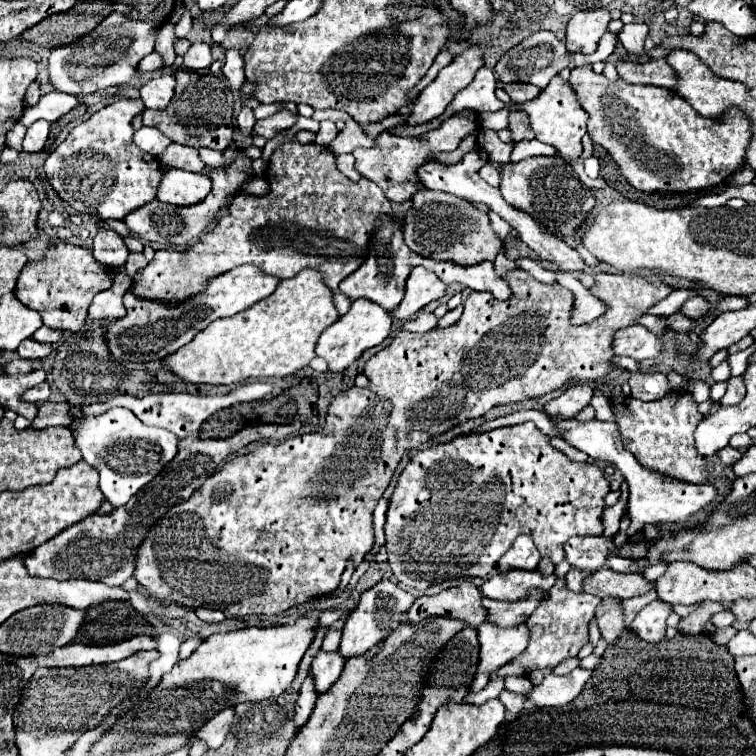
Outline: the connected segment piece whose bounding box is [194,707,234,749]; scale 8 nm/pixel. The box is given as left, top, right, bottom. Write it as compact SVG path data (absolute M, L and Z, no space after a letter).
M228 707L218 715L214 715L210 721L206 721L206 725L198 729L194 737L204 739L210 749L218 749L224 743L228 731L232 729L232 723L234 723L234 707Z

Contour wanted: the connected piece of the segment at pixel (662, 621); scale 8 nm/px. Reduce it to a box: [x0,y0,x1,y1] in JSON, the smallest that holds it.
[632,601,672,641]

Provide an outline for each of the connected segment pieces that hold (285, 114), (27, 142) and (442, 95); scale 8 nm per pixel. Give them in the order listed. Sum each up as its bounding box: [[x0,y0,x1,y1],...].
[[254,109,296,139],[24,119,50,153],[408,45,484,125]]

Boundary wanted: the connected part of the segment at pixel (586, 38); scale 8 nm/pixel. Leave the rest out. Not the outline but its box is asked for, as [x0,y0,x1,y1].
[566,9,610,55]

